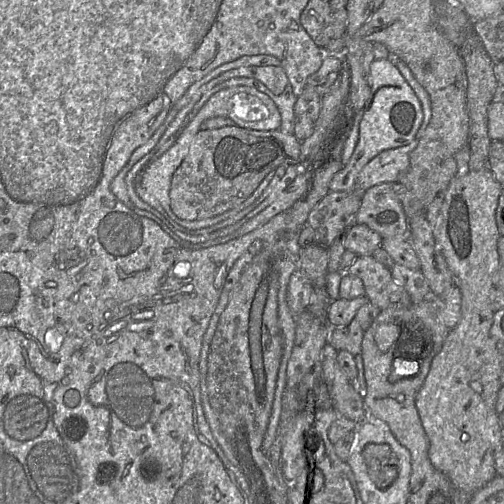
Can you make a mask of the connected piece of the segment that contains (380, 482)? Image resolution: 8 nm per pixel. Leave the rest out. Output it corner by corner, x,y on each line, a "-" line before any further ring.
370,443
365,451
365,463
368,472
379,488
385,488
392,484
398,475
397,467
390,467
388,456
390,447
385,444

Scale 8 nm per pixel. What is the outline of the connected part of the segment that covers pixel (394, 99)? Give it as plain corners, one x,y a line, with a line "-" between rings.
391,56
374,59
369,71
370,97
359,124
359,138
349,162
332,178
329,189
337,192
357,190
359,173
380,152
409,144
421,123
421,106
415,93
397,69

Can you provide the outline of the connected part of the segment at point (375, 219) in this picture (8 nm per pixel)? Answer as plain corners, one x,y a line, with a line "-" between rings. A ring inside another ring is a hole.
396,182
364,190
355,222
376,231
382,239
410,239
410,221
400,199
400,188

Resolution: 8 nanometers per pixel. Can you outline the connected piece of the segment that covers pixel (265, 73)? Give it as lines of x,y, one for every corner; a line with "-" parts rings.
268,65
241,67
240,69
227,71
218,77
218,84
228,81
227,78
237,79
239,77
254,78
263,83
274,94
282,93
289,83
288,77
281,66

